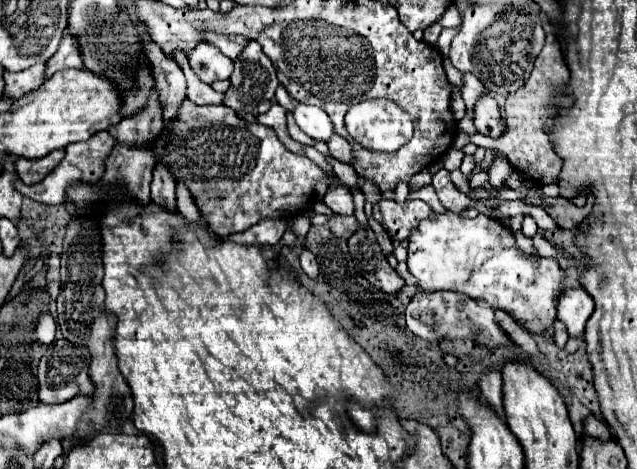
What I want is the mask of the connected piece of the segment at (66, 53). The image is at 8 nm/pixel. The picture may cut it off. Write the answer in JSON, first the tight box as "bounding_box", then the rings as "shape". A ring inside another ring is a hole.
{"bounding_box":[44,30,82,78],"shape":[[[66,30],[60,42],[60,48],[52,60],[48,60],[48,66],[44,70],[44,78],[52,78],[56,72],[64,68],[82,68],[80,64],[80,52],[76,48],[76,38]]]}

